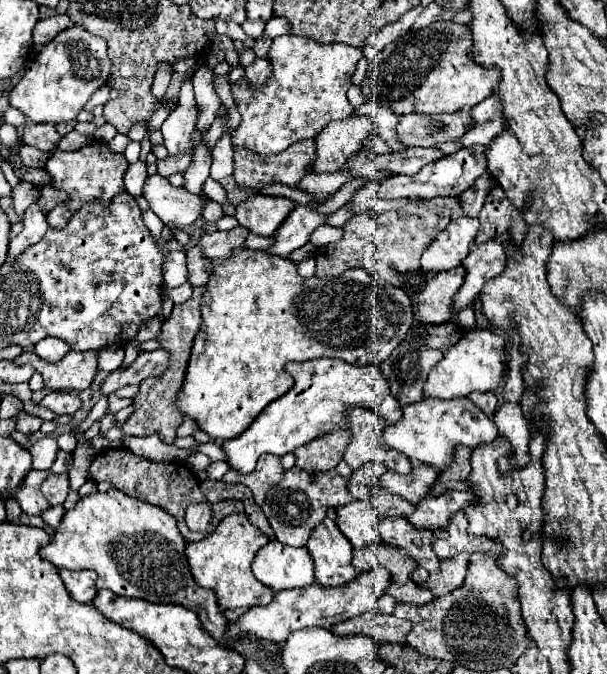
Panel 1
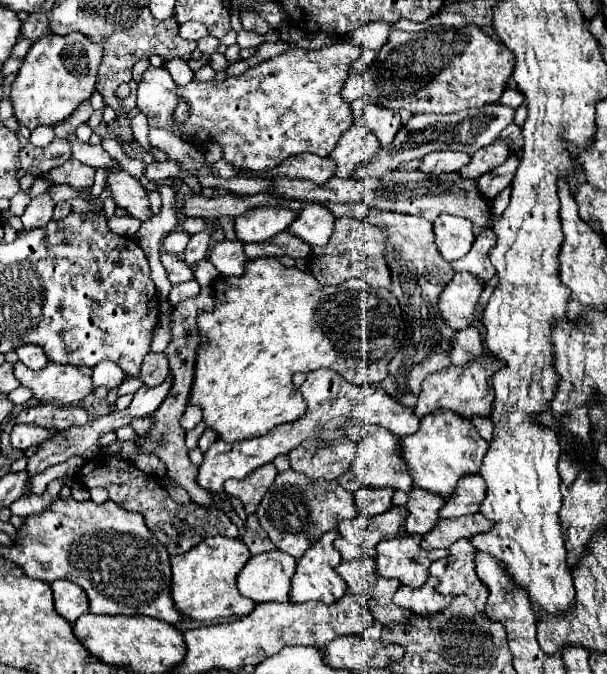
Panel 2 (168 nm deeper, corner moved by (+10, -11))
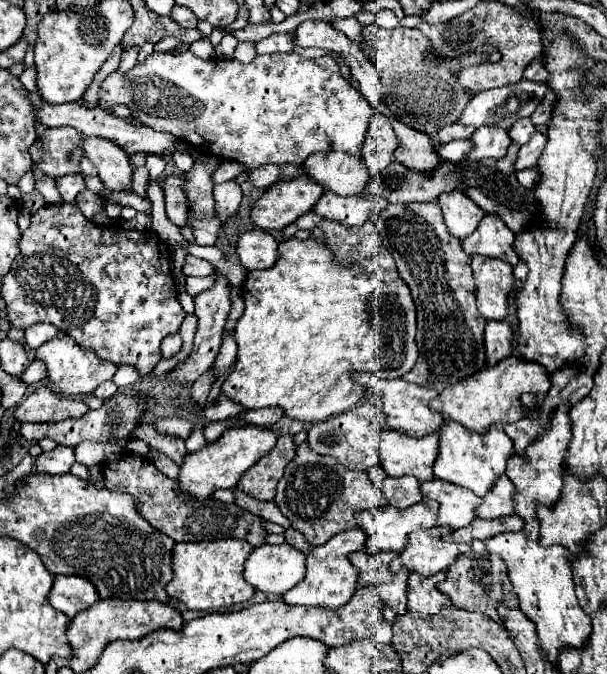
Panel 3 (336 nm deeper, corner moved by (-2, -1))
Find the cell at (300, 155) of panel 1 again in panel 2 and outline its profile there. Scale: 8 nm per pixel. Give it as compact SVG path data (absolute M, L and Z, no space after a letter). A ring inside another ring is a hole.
M312 153L296 155L286 159L280 167L266 171L266 175L288 175L288 177L302 177L302 179L312 179L314 183L326 183L328 179L334 177L334 163L330 157L318 157Z

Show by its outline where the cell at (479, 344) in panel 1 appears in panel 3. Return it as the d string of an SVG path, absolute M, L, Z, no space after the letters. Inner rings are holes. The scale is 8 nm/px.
M510 355L510 357L504 357L502 361L498 361L494 367L486 365L484 369L476 371L474 375L470 375L462 381L456 381L454 385L448 385L434 399L434 409L446 419L454 419L472 431L484 433L492 425L514 423L524 417L526 409L522 409L522 405L518 401L522 391L536 393L542 401L544 395L548 393L548 389L550 389L550 377L544 367L540 367L538 363L526 361L522 357Z

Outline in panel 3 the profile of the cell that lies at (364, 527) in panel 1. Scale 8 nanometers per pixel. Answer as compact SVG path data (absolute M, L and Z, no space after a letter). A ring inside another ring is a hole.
M424 499L408 509L396 509L390 505L378 507L378 509L370 509L370 511L358 511L356 513L356 523L358 527L366 533L365 552L376 554L378 551L402 551L406 547L406 535L410 531L418 531L418 529L428 529L436 525L436 513L438 513L438 505L432 499Z

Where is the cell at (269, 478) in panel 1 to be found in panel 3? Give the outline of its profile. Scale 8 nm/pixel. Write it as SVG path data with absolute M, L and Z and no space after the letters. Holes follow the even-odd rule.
M280 435L272 453L248 469L248 473L244 473L244 477L238 481L238 487L258 501L272 501L276 495L276 483L280 481L284 467L292 461L294 453L296 445L292 435Z

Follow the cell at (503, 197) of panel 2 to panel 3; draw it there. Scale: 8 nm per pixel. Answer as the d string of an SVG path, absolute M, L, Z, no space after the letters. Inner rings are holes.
M532 167L532 169L522 169L522 171L518 173L518 183L520 183L522 187L526 187L526 189L532 189L532 185L536 183L536 167Z

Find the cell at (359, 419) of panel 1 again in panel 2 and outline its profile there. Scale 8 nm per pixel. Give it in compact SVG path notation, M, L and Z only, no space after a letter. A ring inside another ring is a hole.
M368 425L364 429L364 437L358 443L358 453L352 461L350 471L356 475L356 481L364 487L372 487L372 489L392 487L404 493L410 493L414 489L414 479L408 471L408 465L400 457L400 437L392 435L388 429L378 427L378 425Z

